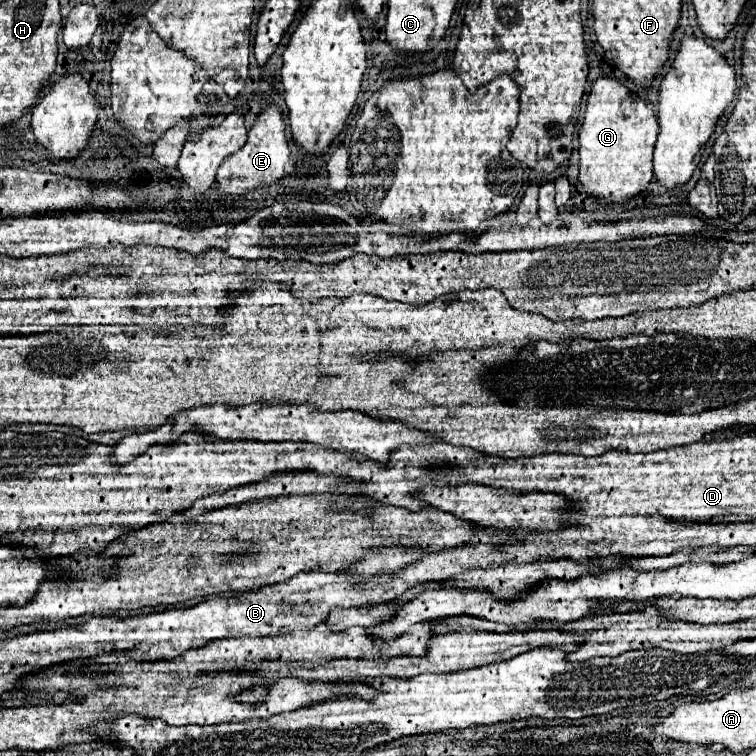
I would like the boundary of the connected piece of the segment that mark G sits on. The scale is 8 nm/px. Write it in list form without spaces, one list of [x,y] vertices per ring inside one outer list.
[[[600,75],[590,89],[584,123],[578,133],[578,167],[586,193],[598,197],[602,203],[622,203],[642,193],[654,177],[652,151],[656,135],[658,121],[652,103],[634,95],[616,77]]]

